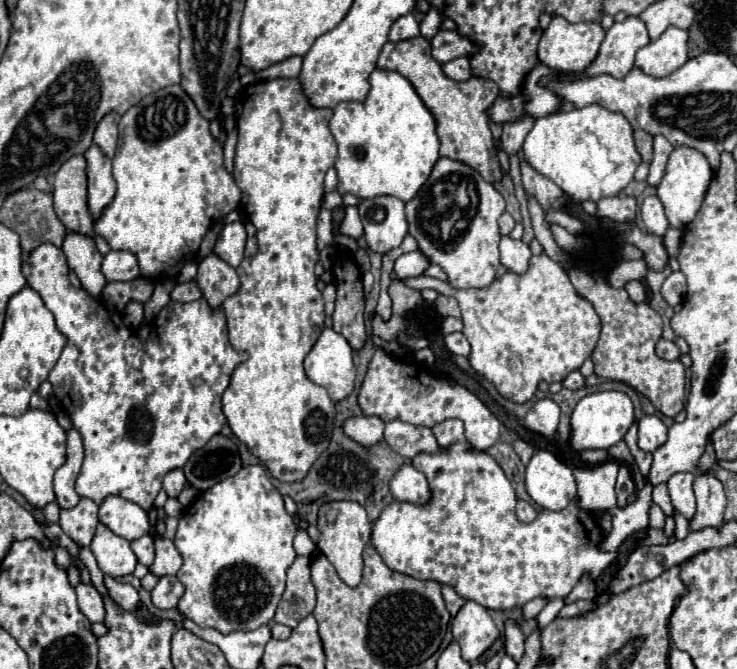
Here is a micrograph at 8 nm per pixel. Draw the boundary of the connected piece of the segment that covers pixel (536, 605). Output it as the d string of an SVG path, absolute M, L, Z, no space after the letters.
M544 598L530 600L530 602L524 606L524 618L534 618L534 616L538 616L538 612L540 612L548 602L550 602L550 600L544 600Z

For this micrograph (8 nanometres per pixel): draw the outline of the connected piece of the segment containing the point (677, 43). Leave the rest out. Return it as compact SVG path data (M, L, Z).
M668 28L656 42L640 48L636 52L634 66L648 76L670 76L676 68L684 66L688 60L688 32L680 28Z

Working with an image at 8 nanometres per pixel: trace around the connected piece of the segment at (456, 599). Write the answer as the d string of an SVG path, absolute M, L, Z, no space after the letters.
M444 584L442 586L442 596L444 596L444 602L446 602L446 608L448 608L448 612L452 614L452 616L456 616L458 614L458 610L462 608L462 604L466 602L462 596L458 596L456 594L456 590L452 588L452 586L448 586L448 584Z

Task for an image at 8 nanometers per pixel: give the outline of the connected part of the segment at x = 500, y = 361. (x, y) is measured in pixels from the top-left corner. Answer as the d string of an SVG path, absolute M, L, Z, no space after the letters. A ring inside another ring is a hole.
M546 254L532 256L526 274L506 272L488 288L454 290L450 284L430 276L404 282L416 290L434 288L458 300L464 336L472 346L470 366L492 382L500 396L516 404L526 404L542 380L548 384L562 382L572 370L578 370L590 358L600 336L600 318L592 304L576 294L568 274Z

